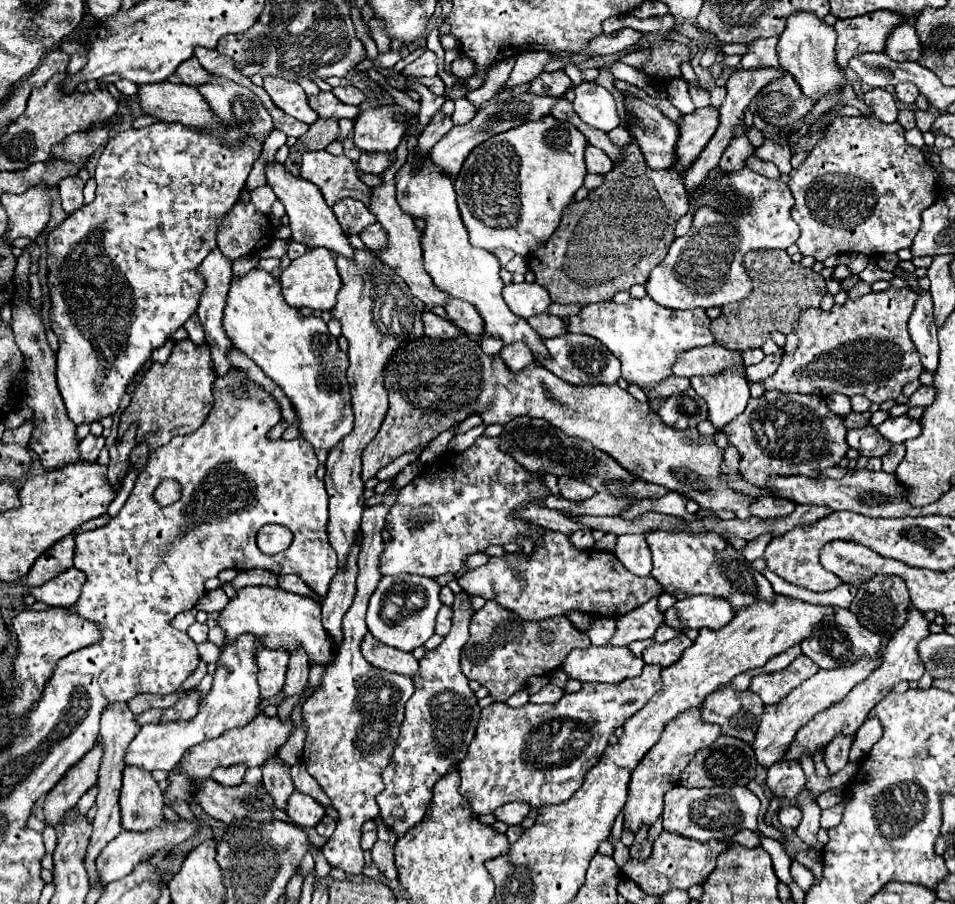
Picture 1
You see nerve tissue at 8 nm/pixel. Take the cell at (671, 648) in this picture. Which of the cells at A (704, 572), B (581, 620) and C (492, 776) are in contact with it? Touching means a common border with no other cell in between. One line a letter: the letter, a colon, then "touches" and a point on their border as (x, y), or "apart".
A: apart
B: apart
C: touches (656, 664)

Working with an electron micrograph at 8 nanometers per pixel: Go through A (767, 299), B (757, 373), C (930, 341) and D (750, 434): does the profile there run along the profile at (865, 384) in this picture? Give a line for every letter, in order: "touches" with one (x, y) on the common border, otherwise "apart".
A: touches (800, 314)
B: touches (774, 372)
C: touches (910, 336)
D: touches (795, 392)

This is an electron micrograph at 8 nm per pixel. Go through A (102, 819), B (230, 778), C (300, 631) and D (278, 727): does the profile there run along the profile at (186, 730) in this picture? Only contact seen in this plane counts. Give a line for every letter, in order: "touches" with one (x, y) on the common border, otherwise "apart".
A: touches (128, 746)
B: apart
C: touches (247, 633)
D: touches (214, 738)

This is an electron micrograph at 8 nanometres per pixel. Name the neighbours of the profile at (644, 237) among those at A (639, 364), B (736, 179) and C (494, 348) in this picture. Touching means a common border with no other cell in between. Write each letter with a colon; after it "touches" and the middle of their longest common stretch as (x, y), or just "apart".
A: touches (598, 301)
B: touches (661, 261)
C: apart

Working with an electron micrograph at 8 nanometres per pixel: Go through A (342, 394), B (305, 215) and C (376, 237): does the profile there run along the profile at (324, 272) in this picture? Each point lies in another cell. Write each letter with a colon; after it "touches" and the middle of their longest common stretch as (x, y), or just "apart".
A: touches (284, 298)
B: touches (322, 247)
C: apart

